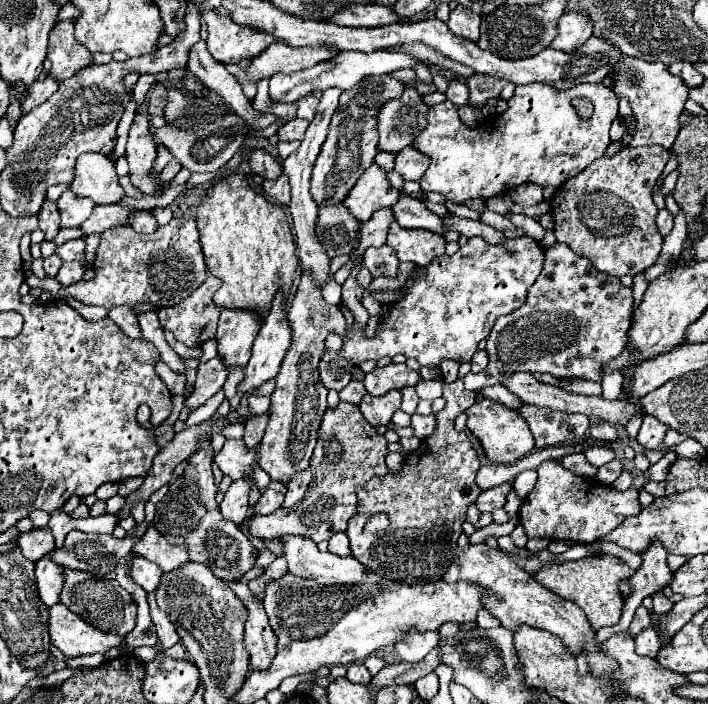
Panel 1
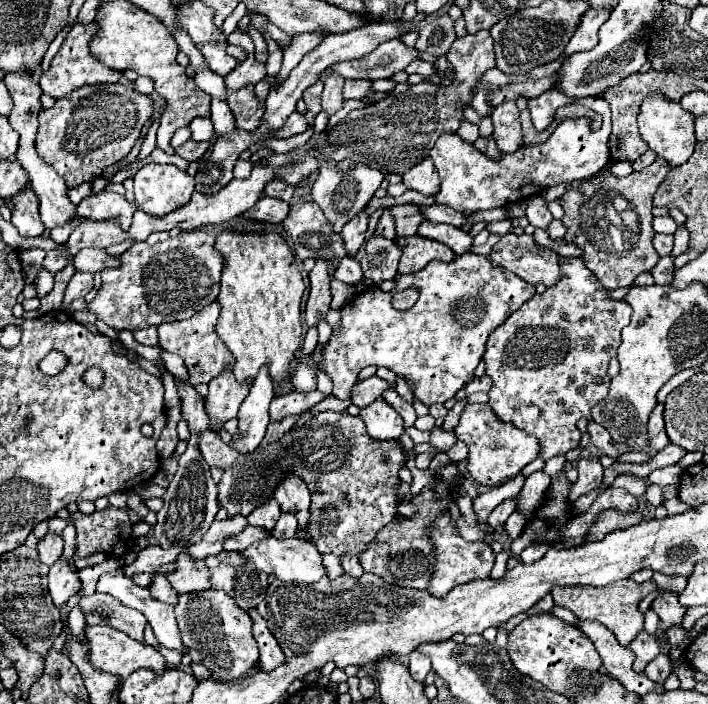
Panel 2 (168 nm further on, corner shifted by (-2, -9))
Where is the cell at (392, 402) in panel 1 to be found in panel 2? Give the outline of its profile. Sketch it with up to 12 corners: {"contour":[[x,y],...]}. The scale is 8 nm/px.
{"contour":[[383,398],[359,416],[375,440],[397,440],[401,416]]}

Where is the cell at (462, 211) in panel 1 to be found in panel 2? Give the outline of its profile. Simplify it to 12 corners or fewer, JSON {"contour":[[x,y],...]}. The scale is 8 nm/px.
{"contour":[[510,220],[488,223],[492,234],[504,235],[513,229]]}

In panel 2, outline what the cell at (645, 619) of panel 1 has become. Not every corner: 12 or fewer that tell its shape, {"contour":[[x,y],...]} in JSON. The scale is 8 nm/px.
{"contour":[[645,630],[631,642],[637,656],[633,668],[643,674],[645,664],[653,660],[661,648]]}

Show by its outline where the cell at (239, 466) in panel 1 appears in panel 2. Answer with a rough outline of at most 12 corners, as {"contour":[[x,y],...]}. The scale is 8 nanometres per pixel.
{"contour":[[213,430],[199,450],[209,466],[229,468],[239,456]]}

